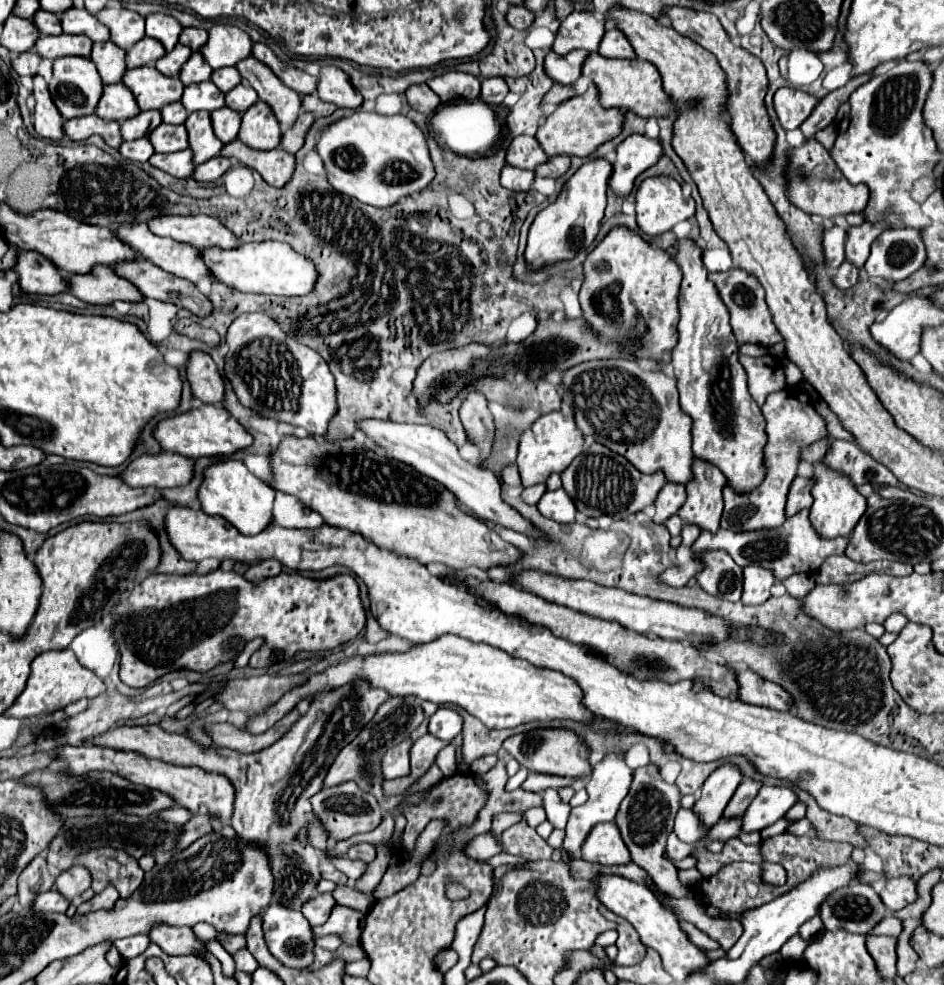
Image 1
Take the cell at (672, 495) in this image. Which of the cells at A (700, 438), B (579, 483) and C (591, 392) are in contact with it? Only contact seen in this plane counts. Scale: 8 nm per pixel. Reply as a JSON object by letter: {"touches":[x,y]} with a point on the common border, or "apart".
{"A":"apart","B":{"touches":[658,492]},"C":{"touches":[676,482]}}

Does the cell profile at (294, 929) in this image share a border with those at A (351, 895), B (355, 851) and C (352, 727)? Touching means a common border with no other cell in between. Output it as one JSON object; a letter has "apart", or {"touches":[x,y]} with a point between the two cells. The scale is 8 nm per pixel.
{"A":"apart","B":"apart","C":{"touches":[284,907]}}

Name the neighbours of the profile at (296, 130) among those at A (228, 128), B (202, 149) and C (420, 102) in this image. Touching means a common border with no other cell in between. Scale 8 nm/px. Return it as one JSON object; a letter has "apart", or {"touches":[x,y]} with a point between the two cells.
{"A":"apart","B":"apart","C":"apart"}

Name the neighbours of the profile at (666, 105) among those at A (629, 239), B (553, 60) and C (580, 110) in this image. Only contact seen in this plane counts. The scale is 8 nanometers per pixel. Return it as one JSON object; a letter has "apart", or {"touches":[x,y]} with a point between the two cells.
{"A":"apart","B":{"touches":[582,64]},"C":{"touches":[601,104]}}

